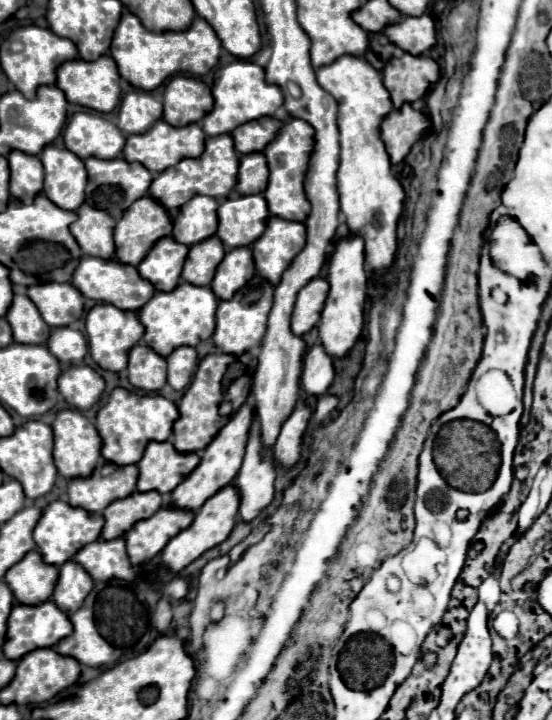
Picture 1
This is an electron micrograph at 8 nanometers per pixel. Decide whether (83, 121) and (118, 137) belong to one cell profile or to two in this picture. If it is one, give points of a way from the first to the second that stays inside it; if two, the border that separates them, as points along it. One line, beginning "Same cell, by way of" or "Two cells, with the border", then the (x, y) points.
Same cell, by way of (99, 130)

